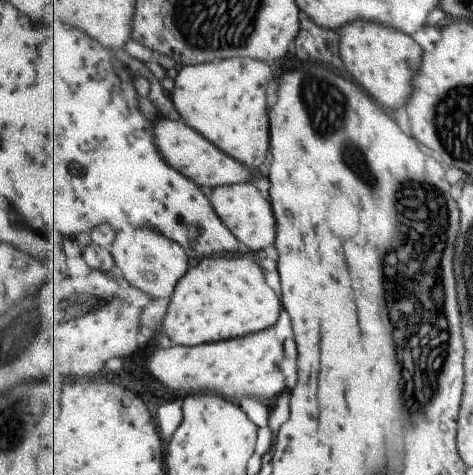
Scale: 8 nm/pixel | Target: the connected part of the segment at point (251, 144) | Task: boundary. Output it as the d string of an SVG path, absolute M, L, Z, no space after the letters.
M233 58L215 60L211 64L201 63L196 65L185 65L178 72L175 81L175 90L170 99L175 106L181 120L194 128L199 134L207 137L215 146L224 153L232 156L235 160L247 164L247 168L257 170L269 154L269 104L267 95L273 84L272 72L269 66L251 60L251 58Z

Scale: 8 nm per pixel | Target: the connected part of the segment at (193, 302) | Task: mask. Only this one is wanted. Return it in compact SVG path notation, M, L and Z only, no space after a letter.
M204 257L178 282L163 319L173 345L194 347L244 337L271 328L281 314L281 300L253 260Z

